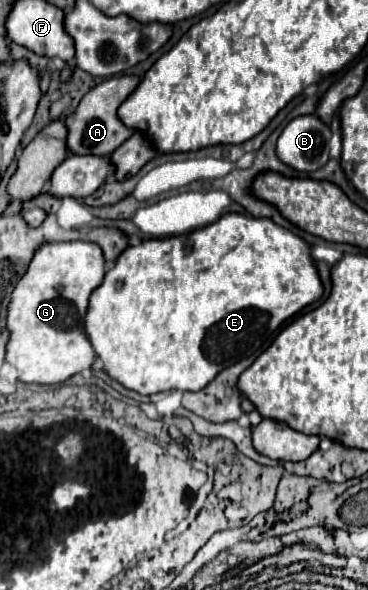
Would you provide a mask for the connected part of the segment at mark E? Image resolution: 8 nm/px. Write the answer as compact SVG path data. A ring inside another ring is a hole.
M226 213L212 225L190 231L186 235L164 237L164 239L146 239L140 245L128 247L116 259L114 269L110 269L106 273L104 283L92 293L84 323L86 323L88 339L94 345L96 355L104 361L104 371L112 379L122 383L126 389L138 391L140 395L152 395L152 393L160 393L160 391L168 391L168 389L196 391L196 389L204 389L204 385L208 385L208 381L212 381L212 377L216 377L216 373L220 373L220 369L226 369L228 365L234 365L236 361L242 361L250 355L256 355L256 353L268 349L268 345L272 345L272 341L276 339L282 323L288 321L290 317L294 317L296 313L300 313L306 305L318 301L322 297L322 293L324 293L324 285L320 281L314 259L310 255L310 245L300 235L294 235L292 231L272 223L270 219L250 217L250 215L242 215L242 213Z

